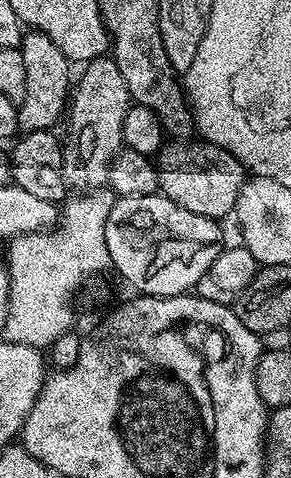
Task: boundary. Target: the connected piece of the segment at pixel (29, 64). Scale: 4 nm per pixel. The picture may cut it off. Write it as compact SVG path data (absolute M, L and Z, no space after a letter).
M31 30L22 35L21 60L25 60L25 96L18 103L19 129L32 134L38 130L51 130L54 122L65 114L69 95L73 90L73 63L39 30Z

